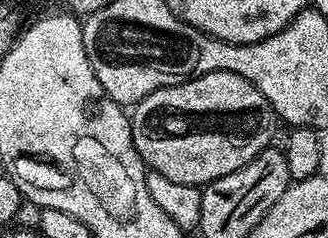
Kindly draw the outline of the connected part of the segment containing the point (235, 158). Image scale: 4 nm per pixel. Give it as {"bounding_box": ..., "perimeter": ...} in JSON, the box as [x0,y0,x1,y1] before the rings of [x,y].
{"bounding_box":[130,72,274,188],"perimeter":[[[208,72],[204,76],[200,76],[199,78],[190,78],[186,82],[181,82],[180,84],[176,84],[175,86],[169,86],[168,88],[160,88],[156,92],[152,92],[146,97],[143,102],[137,103],[133,107],[132,117],[130,118],[130,131],[132,132],[132,140],[134,141],[134,147],[136,148],[136,152],[141,156],[143,162],[146,163],[147,167],[150,170],[155,170],[156,172],[160,172],[160,176],[168,176],[168,180],[176,180],[176,184],[188,184],[189,186],[197,186],[199,188],[208,185],[212,180],[220,180],[220,176],[228,176],[228,172],[236,172],[236,168],[244,168],[244,164],[248,164],[250,161],[257,156],[257,154],[261,150],[267,149],[273,143],[274,140],[274,132],[273,128],[268,128],[268,130],[264,130],[260,136],[256,136],[256,138],[252,138],[252,140],[248,140],[248,142],[244,142],[244,146],[248,146],[248,150],[244,148],[244,150],[236,150],[234,146],[238,146],[238,142],[228,142],[228,148],[226,148],[226,144],[222,142],[222,122],[218,122],[218,118],[216,118],[216,124],[218,124],[218,138],[220,138],[220,142],[218,142],[218,152],[212,152],[212,150],[206,150],[206,154],[172,154],[170,150],[168,150],[168,140],[156,140],[156,138],[150,138],[150,124],[154,124],[154,132],[158,132],[158,136],[166,136],[166,138],[188,138],[188,136],[206,136],[206,106],[210,106],[210,108],[232,108],[232,106],[270,106],[268,104],[268,100],[264,97],[263,94],[252,84],[248,84],[248,80],[244,80],[240,76],[236,76],[232,72]]]}

